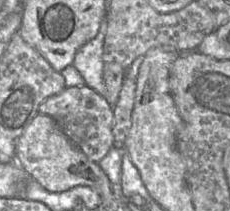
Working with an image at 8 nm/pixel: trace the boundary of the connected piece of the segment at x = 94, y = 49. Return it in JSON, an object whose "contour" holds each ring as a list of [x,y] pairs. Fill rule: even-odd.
{"contour":[[[104,18],[96,37],[77,51],[72,65],[83,76],[86,86],[94,89],[107,99],[108,89],[103,78],[103,45],[106,30],[107,21]]]}

